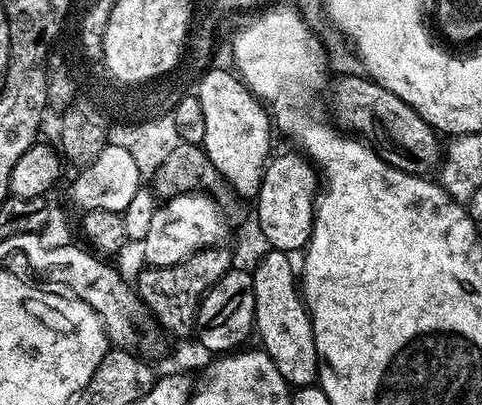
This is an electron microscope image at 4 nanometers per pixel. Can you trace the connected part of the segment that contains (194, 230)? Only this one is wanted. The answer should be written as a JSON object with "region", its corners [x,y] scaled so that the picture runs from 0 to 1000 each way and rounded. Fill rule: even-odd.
{"region":[[[415,474],[351,489],[332,506],[309,553],[309,573],[301,573],[301,593],[293,600],[297,637],[313,662],[357,657],[413,617],[456,605],[471,568],[475,551],[463,536],[456,501],[440,481]]]}

